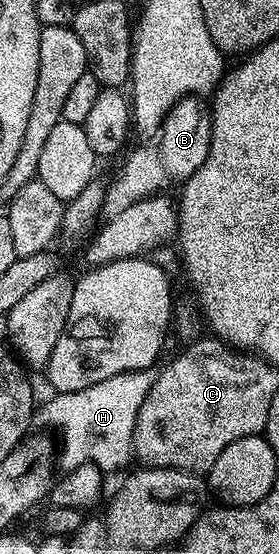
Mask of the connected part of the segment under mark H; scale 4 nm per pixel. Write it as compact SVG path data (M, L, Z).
M158 367L146 368L113 374L113 378L105 378L105 382L97 382L85 390L52 395L52 400L43 409L38 409L37 420L59 431L58 463L67 470L92 464L104 474L132 463L137 414L141 402L145 402L145 394L153 390L153 382L158 376Z

